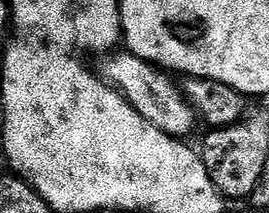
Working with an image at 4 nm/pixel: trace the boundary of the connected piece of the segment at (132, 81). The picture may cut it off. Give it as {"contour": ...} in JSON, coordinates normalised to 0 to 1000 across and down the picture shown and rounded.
{"contour":[[[405,249],[387,263],[390,300],[368,315],[379,371],[413,408],[435,413],[450,451],[513,521],[561,587],[606,606],[606,624],[651,653],[684,657],[688,634],[717,615],[725,545],[717,502],[688,469],[684,423],[665,404],[662,376],[639,347],[617,343],[602,319],[476,249]]]}

